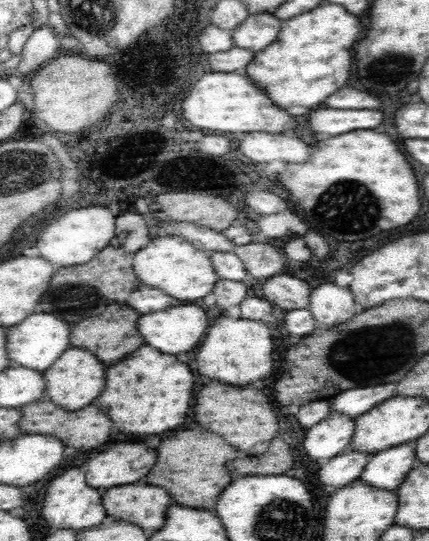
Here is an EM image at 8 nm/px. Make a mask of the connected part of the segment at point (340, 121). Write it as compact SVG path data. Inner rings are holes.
M319 108L319 110L311 112L308 120L317 140L325 140L329 136L339 136L339 134L345 134L351 130L377 128L385 122L385 114L381 110Z

